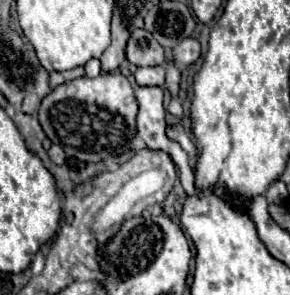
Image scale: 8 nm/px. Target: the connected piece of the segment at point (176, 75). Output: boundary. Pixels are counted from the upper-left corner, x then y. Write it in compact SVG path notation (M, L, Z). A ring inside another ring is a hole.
M166 61L166 87L170 89L172 97L178 95L178 83L180 83L180 71L176 69L176 65L172 61Z

